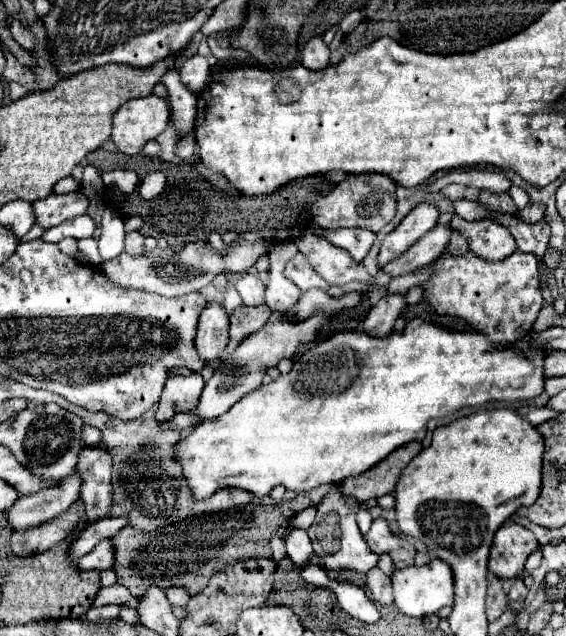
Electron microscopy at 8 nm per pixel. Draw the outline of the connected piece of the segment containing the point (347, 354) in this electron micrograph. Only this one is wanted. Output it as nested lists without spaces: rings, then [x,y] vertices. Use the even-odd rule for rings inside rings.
[[[420,318],[410,320],[402,332],[390,332],[388,338],[374,338],[366,332],[338,332],[332,338],[310,348],[306,354],[302,354],[294,362],[292,372],[280,374],[278,380],[260,386],[256,392],[246,394],[238,404],[234,404],[222,416],[218,416],[214,420],[206,420],[200,426],[196,426],[174,448],[174,452],[178,456],[178,462],[184,468],[184,476],[188,478],[192,494],[198,500],[208,498],[218,488],[226,488],[226,486],[242,488],[242,490],[248,490],[256,496],[266,496],[278,484],[286,486],[286,490],[294,490],[296,494],[310,492],[312,488],[316,488],[320,484],[338,484],[348,476],[358,476],[358,474],[366,472],[368,468],[372,468],[374,464],[384,460],[390,452],[394,452],[396,448],[400,448],[412,440],[422,440],[426,436],[426,430],[428,430],[426,424],[432,418],[442,418],[442,416],[448,416],[448,414],[452,414],[464,406],[476,406],[476,404],[484,404],[490,400],[532,400],[532,398],[540,396],[544,392],[544,380],[546,380],[544,378],[546,348],[534,346],[532,338],[534,338],[532,334],[526,334],[526,336],[518,338],[516,342],[512,342],[510,346],[500,346],[500,344],[490,344],[490,340],[486,340],[486,336],[482,336],[478,332],[452,332],[452,330],[446,330],[438,324],[434,324],[434,322],[426,322]]]

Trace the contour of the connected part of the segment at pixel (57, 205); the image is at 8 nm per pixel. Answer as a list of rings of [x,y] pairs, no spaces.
[[[82,192],[50,194],[48,198],[34,202],[36,224],[40,224],[42,228],[52,228],[80,214],[86,214],[86,208],[88,208],[88,198]]]

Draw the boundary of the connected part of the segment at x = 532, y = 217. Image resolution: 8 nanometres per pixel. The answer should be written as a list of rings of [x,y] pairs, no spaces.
[[[528,204],[524,210],[518,212],[518,216],[526,222],[540,222],[544,218],[546,206],[544,204]]]

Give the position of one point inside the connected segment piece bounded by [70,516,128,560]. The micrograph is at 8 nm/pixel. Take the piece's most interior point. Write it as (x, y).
(95, 532)

